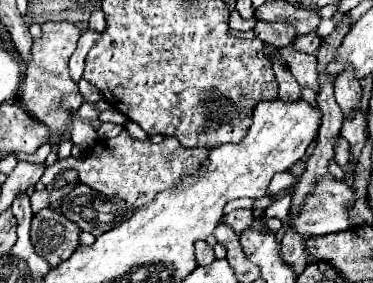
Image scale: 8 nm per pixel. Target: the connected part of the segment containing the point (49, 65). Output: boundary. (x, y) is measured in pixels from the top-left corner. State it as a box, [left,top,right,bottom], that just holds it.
[20,22,84,132]

